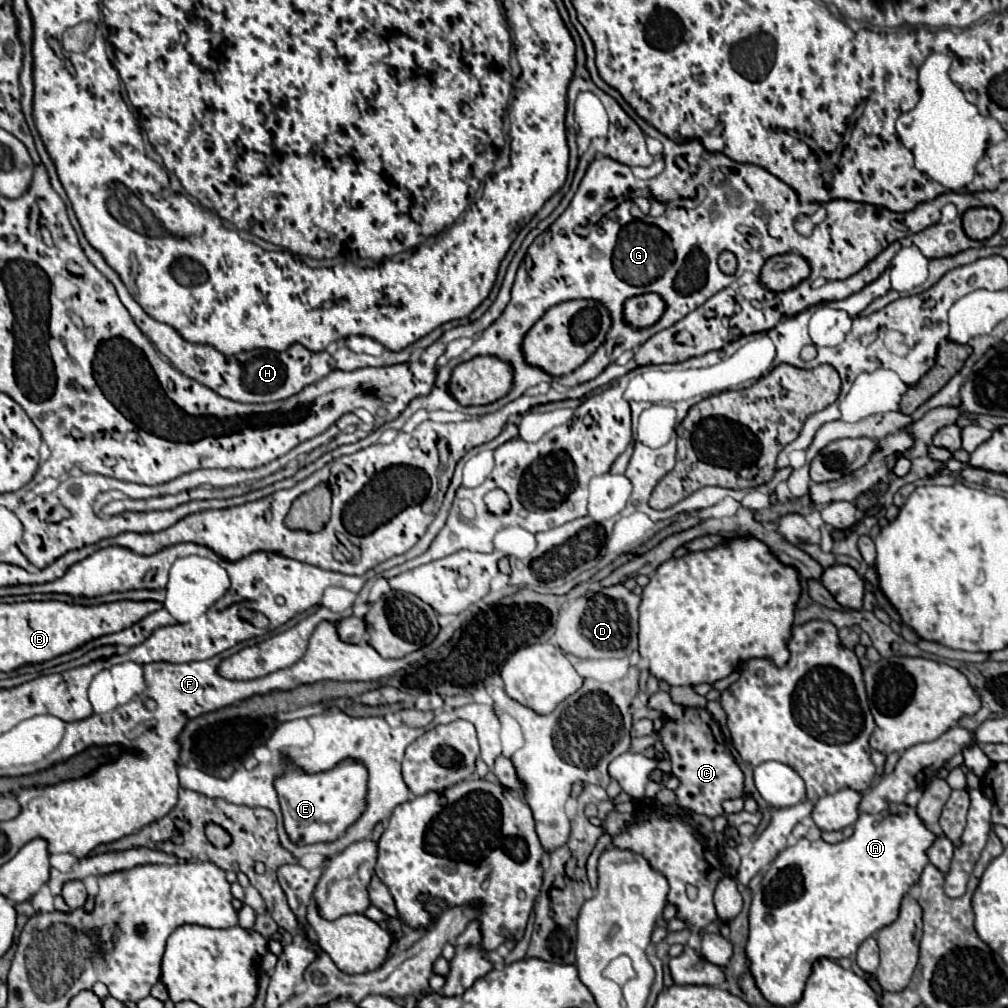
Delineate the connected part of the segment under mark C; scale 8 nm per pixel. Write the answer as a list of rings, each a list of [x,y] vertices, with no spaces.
[[[664,690],[652,694],[648,706],[664,714],[664,728],[658,736],[670,754],[672,774],[680,778],[680,786],[676,790],[678,804],[694,814],[704,814],[708,818],[722,816],[724,800],[744,796],[744,774],[724,746],[724,736],[716,720],[704,708],[676,706]]]

